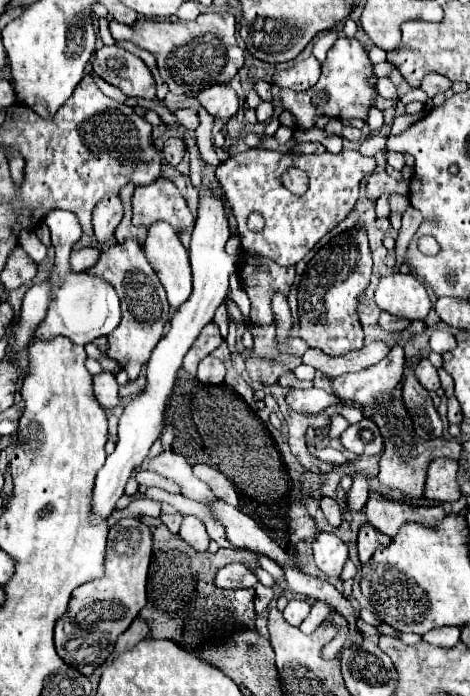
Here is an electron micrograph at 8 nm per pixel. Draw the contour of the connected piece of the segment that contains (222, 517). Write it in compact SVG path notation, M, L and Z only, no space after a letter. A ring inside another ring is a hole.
M220 499L214 503L214 507L210 507L212 513L216 515L216 519L226 527L228 539L238 545L240 549L252 549L252 551L260 551L268 557L272 557L274 561L278 561L280 565L284 565L286 561L294 565L294 559L284 553L260 527L254 519L250 519L248 515L244 515L242 511L222 503Z

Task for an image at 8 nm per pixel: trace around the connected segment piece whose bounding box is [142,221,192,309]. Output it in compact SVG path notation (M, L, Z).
M164 221L152 223L142 249L160 283L164 285L170 305L174 309L180 307L190 297L192 275L188 251L182 245L178 233Z

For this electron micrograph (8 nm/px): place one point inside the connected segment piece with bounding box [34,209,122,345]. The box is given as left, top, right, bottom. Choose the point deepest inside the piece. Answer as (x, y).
(83, 307)

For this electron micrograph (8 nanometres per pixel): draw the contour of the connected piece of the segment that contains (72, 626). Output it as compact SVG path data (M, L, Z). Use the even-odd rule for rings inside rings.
M120 519L110 527L104 577L84 583L72 591L66 613L56 621L56 651L74 669L92 675L112 653L116 639L130 627L146 605L146 579L152 555L150 529L140 519Z

